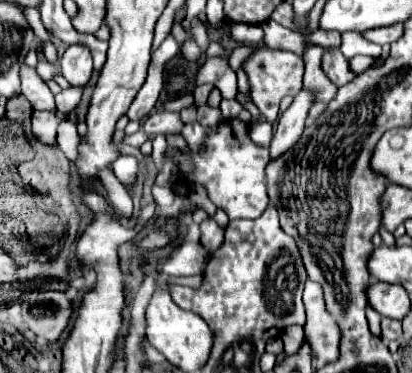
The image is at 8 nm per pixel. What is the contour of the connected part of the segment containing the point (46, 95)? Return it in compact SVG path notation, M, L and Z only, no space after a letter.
M21 66L21 94L29 102L35 102L35 110L57 110L53 94L49 92L47 84L37 76L35 68Z

